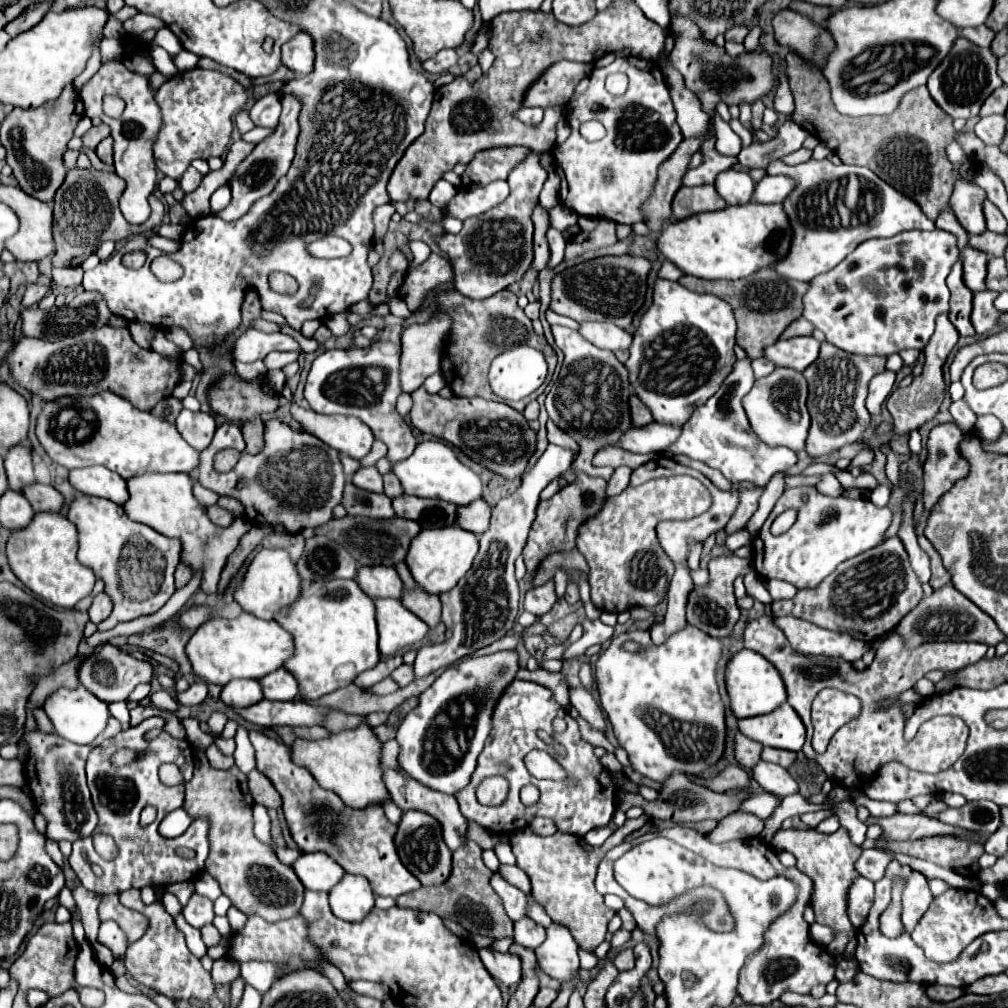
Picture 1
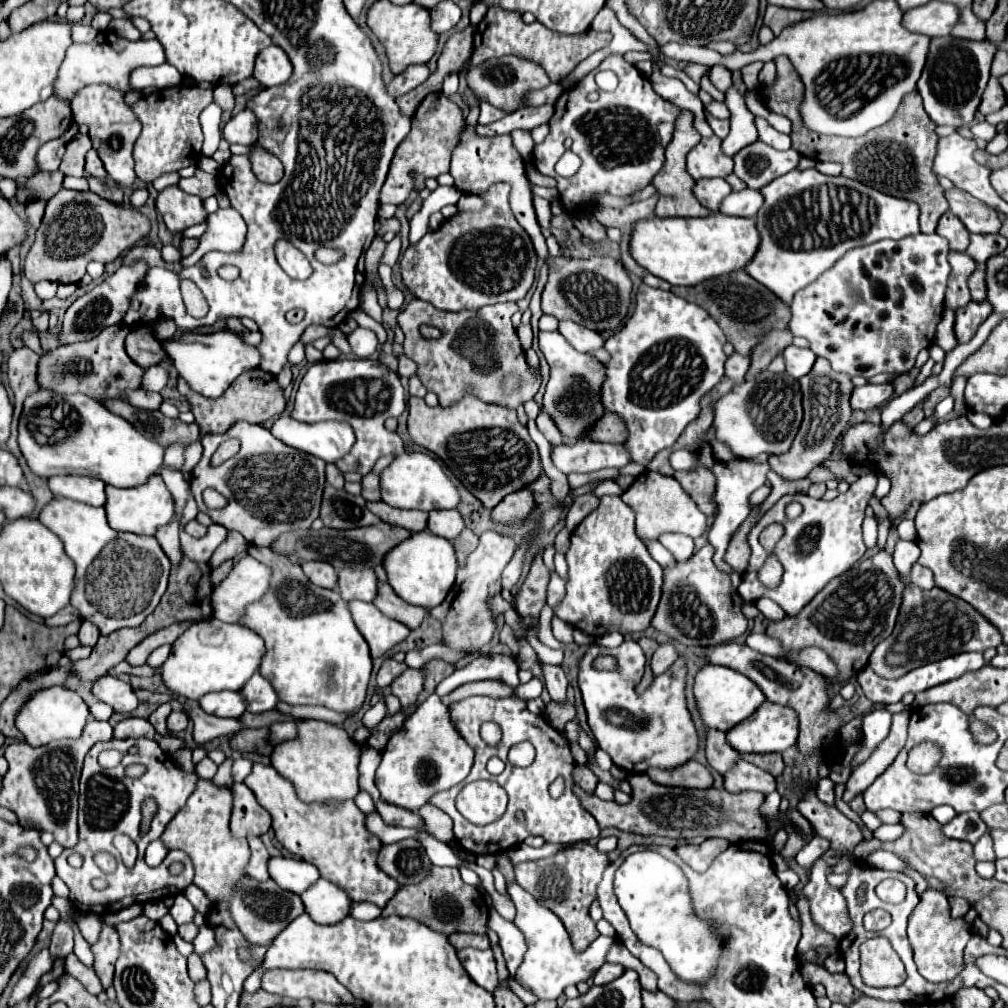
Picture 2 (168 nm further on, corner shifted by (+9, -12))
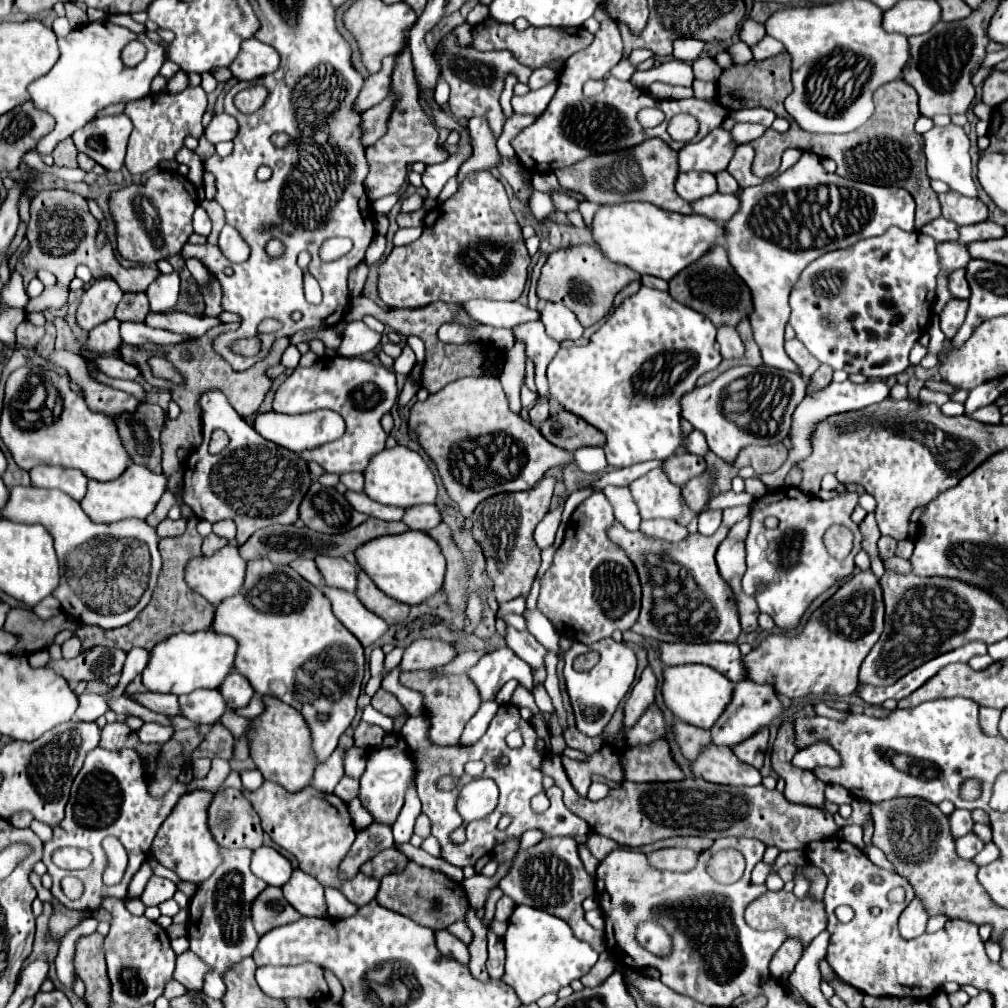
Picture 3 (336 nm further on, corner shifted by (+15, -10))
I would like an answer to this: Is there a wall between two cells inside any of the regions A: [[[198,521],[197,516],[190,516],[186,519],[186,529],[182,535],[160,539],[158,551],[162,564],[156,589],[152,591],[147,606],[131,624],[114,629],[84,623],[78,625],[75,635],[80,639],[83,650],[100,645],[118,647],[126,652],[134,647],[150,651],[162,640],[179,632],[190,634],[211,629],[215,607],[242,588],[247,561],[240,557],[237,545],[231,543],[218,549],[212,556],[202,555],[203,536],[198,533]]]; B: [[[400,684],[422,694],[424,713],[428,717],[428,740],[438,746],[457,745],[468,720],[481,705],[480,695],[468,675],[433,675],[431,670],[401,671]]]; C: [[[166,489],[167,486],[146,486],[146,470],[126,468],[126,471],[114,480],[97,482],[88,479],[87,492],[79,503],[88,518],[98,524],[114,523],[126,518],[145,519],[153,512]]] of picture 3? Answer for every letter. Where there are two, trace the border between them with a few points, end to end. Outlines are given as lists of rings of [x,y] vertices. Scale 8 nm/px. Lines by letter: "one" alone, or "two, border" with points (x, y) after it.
A: two, border (201, 555), (193, 556), (186, 563), (183, 572), (185, 583), (215, 606)
B: one
C: one

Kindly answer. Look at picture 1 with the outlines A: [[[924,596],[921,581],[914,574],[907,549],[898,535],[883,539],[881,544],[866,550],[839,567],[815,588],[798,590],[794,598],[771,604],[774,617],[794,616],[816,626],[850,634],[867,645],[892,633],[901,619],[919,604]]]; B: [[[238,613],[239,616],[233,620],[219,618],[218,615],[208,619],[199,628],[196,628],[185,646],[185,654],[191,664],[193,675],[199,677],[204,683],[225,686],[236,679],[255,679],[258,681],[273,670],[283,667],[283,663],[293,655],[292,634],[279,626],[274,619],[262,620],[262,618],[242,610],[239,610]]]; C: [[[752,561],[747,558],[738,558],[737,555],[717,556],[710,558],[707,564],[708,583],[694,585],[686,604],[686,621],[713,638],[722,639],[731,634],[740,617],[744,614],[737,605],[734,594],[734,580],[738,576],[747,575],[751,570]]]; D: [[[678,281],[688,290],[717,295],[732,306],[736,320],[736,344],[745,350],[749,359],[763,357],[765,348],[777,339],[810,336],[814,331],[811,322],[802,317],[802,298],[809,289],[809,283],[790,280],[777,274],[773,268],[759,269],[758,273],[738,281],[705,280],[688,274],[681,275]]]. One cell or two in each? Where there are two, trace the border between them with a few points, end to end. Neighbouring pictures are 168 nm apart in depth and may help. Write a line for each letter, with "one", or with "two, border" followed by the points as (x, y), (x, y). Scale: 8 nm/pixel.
A: one
B: one
C: one
D: two, border (801, 317), (799, 316), (795, 319), (780, 334), (780, 338)

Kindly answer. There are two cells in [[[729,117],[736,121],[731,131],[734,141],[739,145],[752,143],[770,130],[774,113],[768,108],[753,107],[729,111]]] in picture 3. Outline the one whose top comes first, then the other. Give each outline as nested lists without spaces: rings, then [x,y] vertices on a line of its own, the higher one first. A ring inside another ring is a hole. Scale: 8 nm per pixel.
[[[753,107],[729,111],[729,117],[732,117],[736,123],[750,122],[762,124],[767,130],[770,130],[771,123],[773,123],[774,119],[774,113],[769,111],[768,108]]]
[[[740,122],[734,125],[733,130],[731,131],[734,141],[739,145],[752,143],[756,139],[760,139],[761,136],[767,133],[766,127],[762,124],[750,123],[750,122]]]

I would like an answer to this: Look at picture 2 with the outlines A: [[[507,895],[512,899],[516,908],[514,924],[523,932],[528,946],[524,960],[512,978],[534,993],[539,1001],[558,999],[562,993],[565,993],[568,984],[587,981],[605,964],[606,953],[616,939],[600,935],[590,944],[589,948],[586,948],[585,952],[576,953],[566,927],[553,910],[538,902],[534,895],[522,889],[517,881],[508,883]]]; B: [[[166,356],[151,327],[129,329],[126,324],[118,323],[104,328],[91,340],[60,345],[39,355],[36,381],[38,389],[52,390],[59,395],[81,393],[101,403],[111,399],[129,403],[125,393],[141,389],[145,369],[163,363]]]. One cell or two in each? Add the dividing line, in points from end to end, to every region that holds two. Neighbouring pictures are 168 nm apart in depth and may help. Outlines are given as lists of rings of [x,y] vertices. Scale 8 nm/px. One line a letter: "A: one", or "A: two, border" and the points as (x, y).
A: one
B: two, border (129, 329), (124, 339), (125, 352), (135, 363), (144, 369)

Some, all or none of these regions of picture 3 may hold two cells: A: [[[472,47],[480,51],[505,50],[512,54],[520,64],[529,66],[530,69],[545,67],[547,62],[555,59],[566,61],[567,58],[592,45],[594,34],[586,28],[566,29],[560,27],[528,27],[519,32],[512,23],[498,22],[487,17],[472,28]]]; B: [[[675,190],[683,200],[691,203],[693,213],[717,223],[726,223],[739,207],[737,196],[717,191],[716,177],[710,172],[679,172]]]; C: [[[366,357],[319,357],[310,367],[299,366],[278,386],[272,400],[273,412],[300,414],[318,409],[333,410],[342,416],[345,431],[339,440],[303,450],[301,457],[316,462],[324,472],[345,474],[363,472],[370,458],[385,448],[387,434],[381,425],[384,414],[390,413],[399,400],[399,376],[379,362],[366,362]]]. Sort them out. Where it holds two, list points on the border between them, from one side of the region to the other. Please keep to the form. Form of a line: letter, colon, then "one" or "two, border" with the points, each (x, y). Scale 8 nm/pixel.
A: one
B: two, border (717, 191), (710, 195), (703, 195), (698, 199), (693, 199), (690, 202)
C: one

